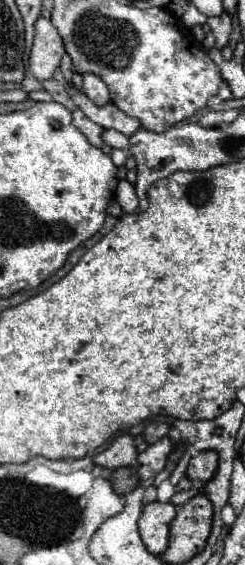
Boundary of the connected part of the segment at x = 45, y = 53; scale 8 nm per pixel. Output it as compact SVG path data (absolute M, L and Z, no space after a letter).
M44 16L36 20L34 46L30 54L30 74L38 80L48 80L58 70L64 56L64 44L58 30Z

